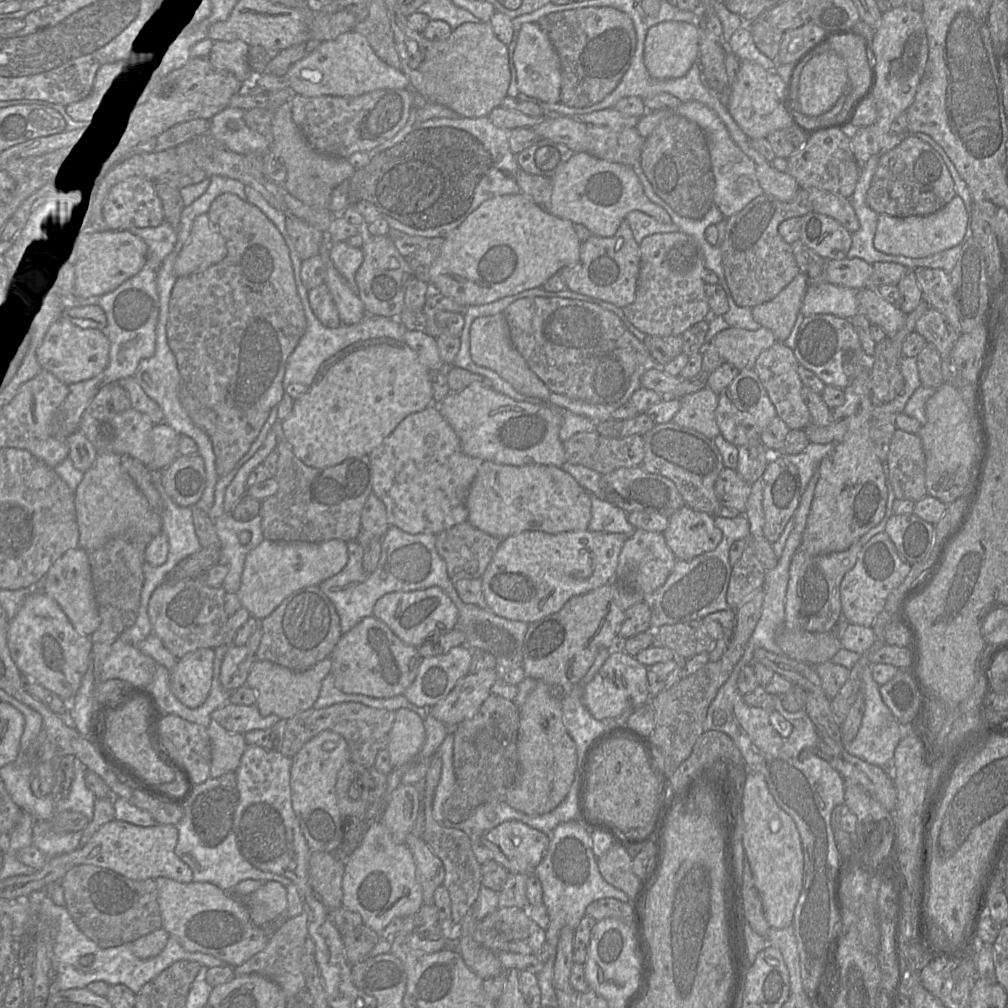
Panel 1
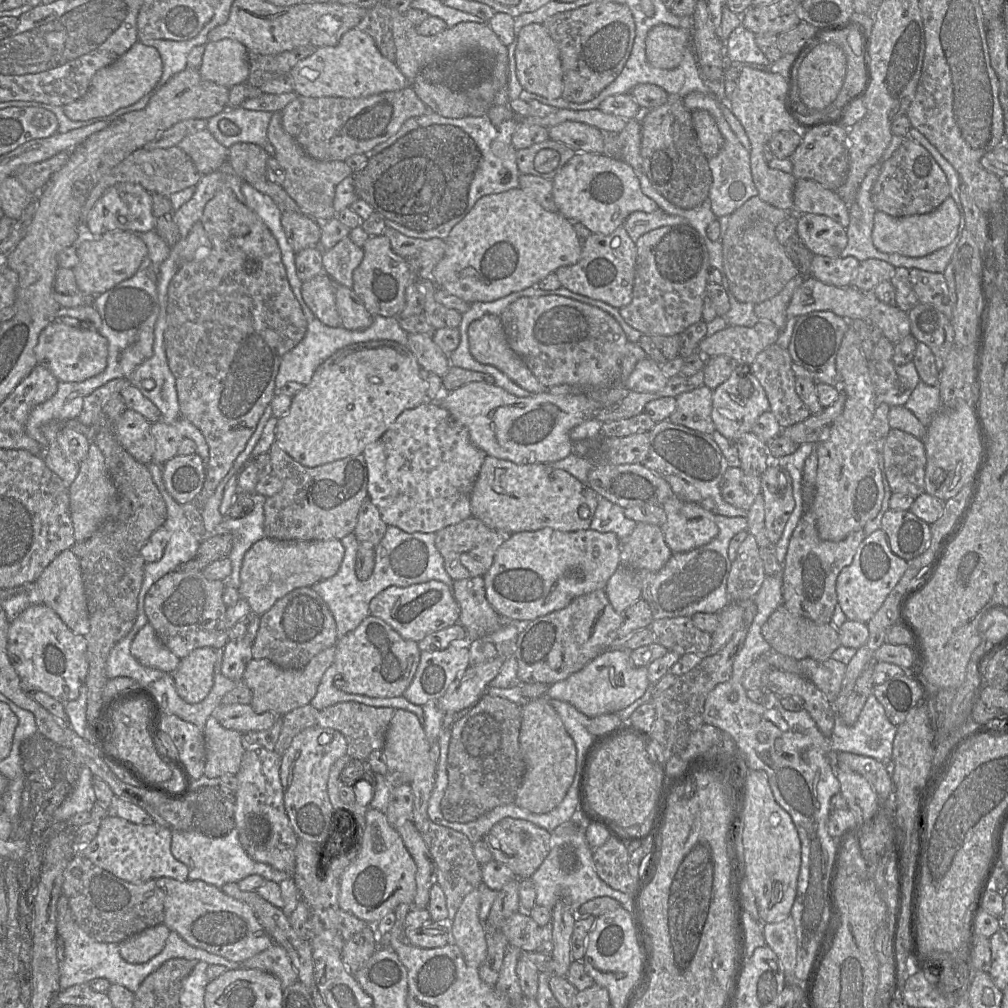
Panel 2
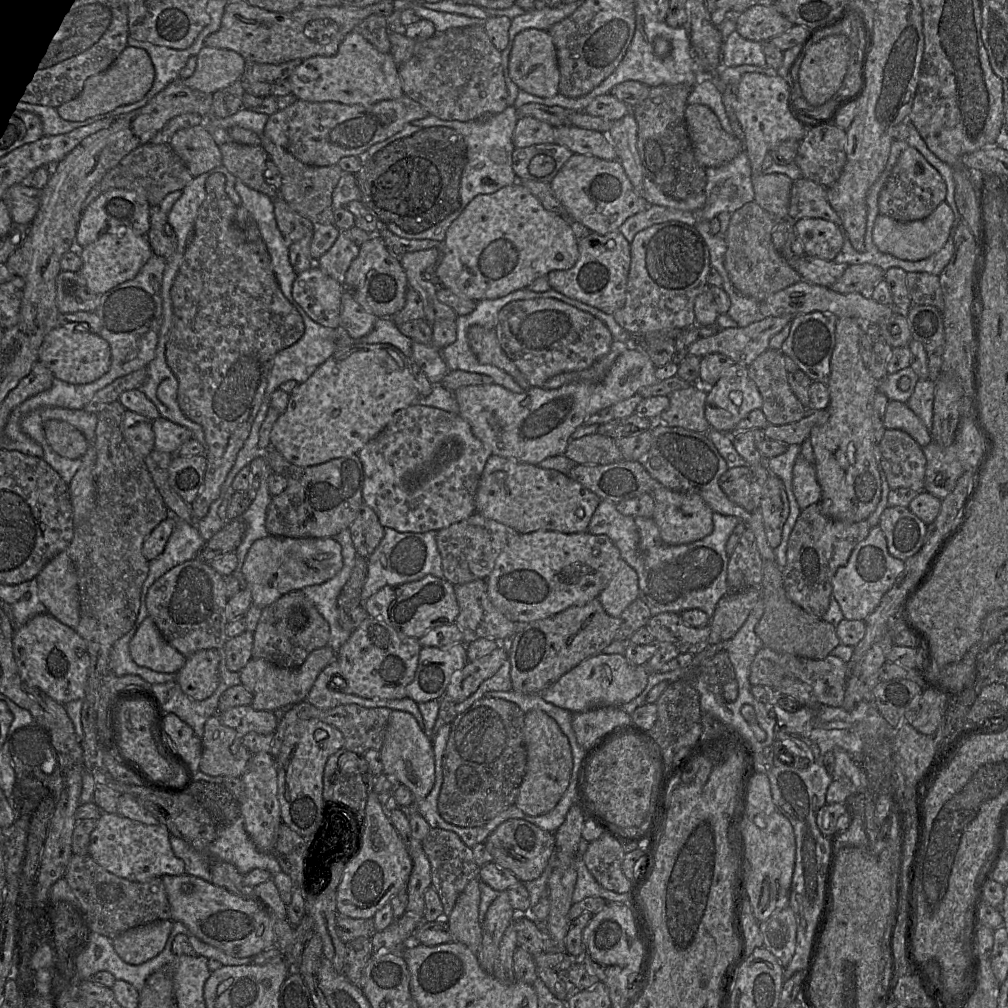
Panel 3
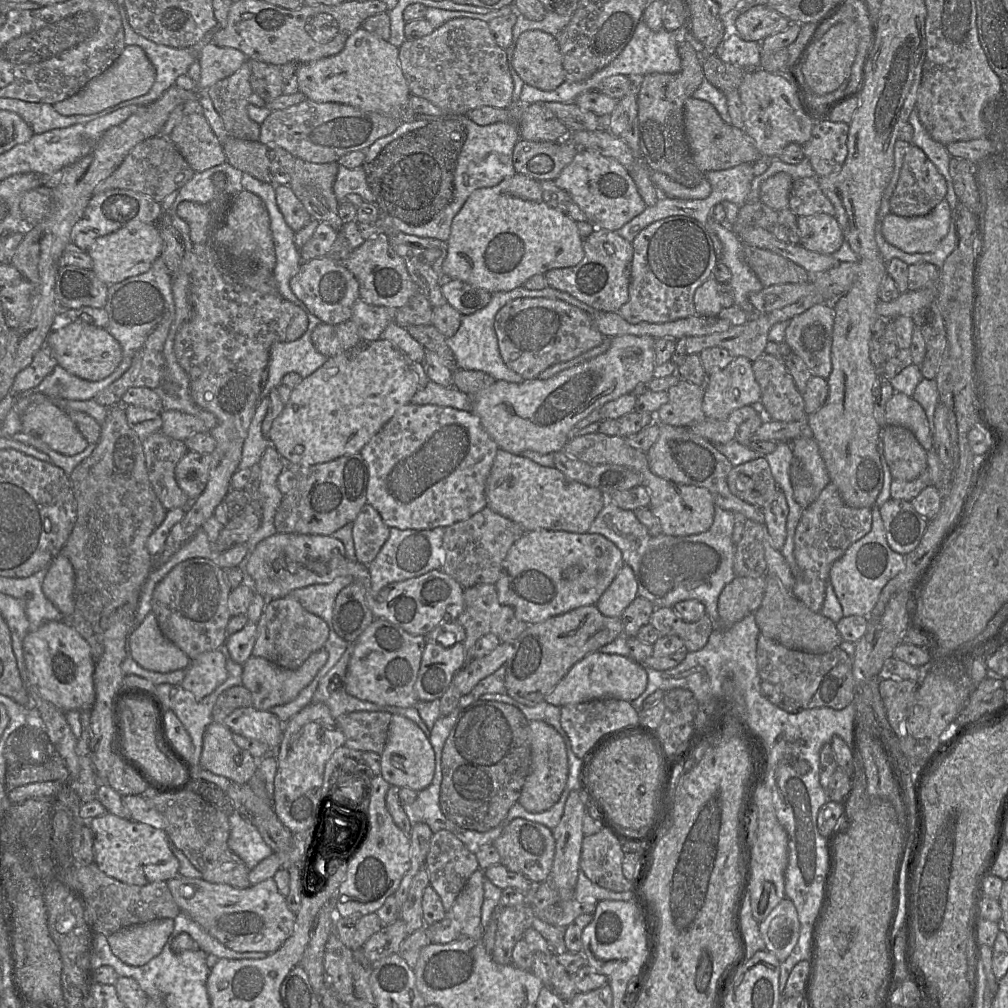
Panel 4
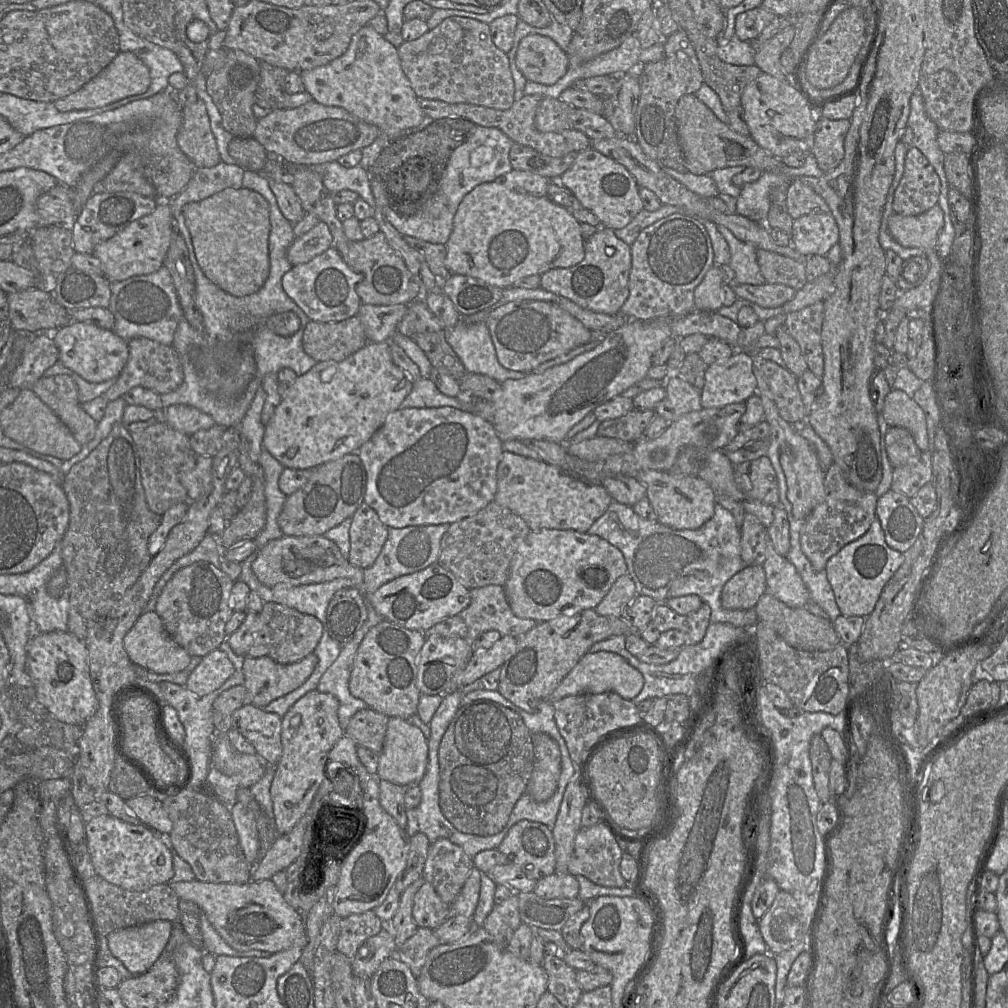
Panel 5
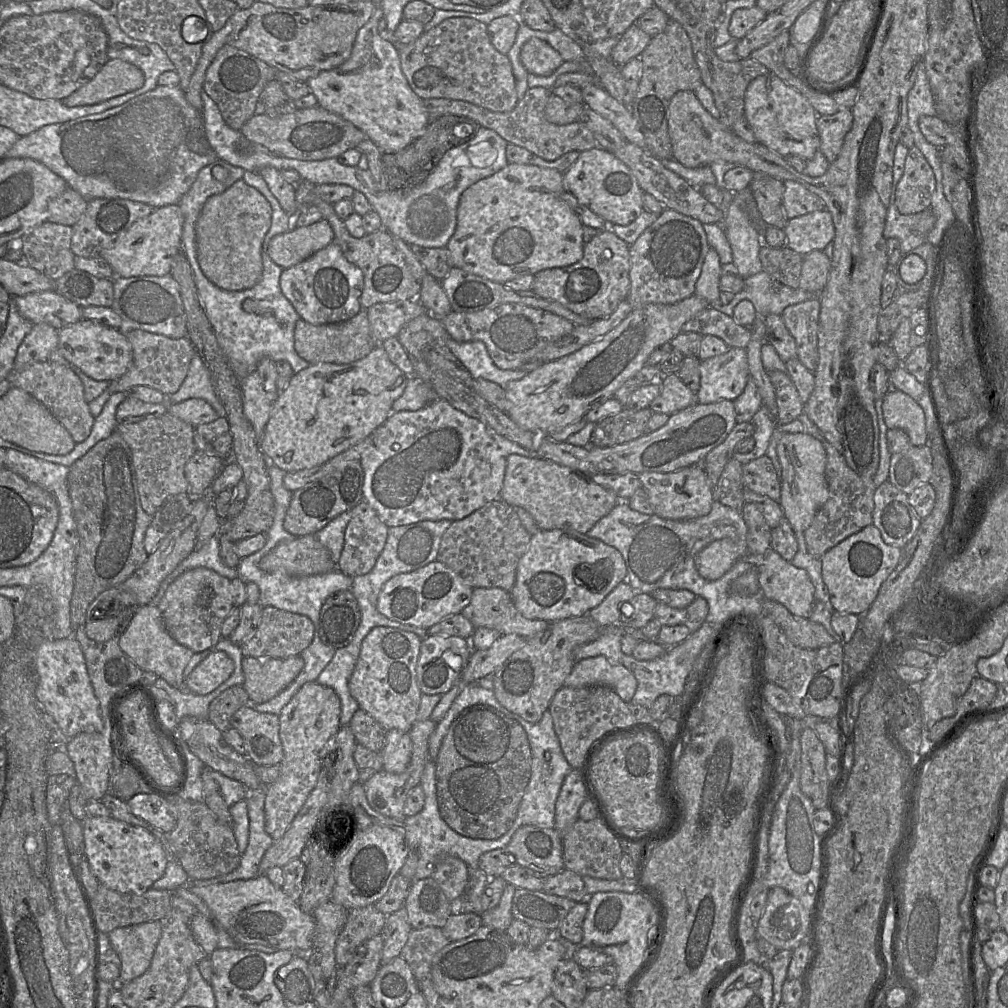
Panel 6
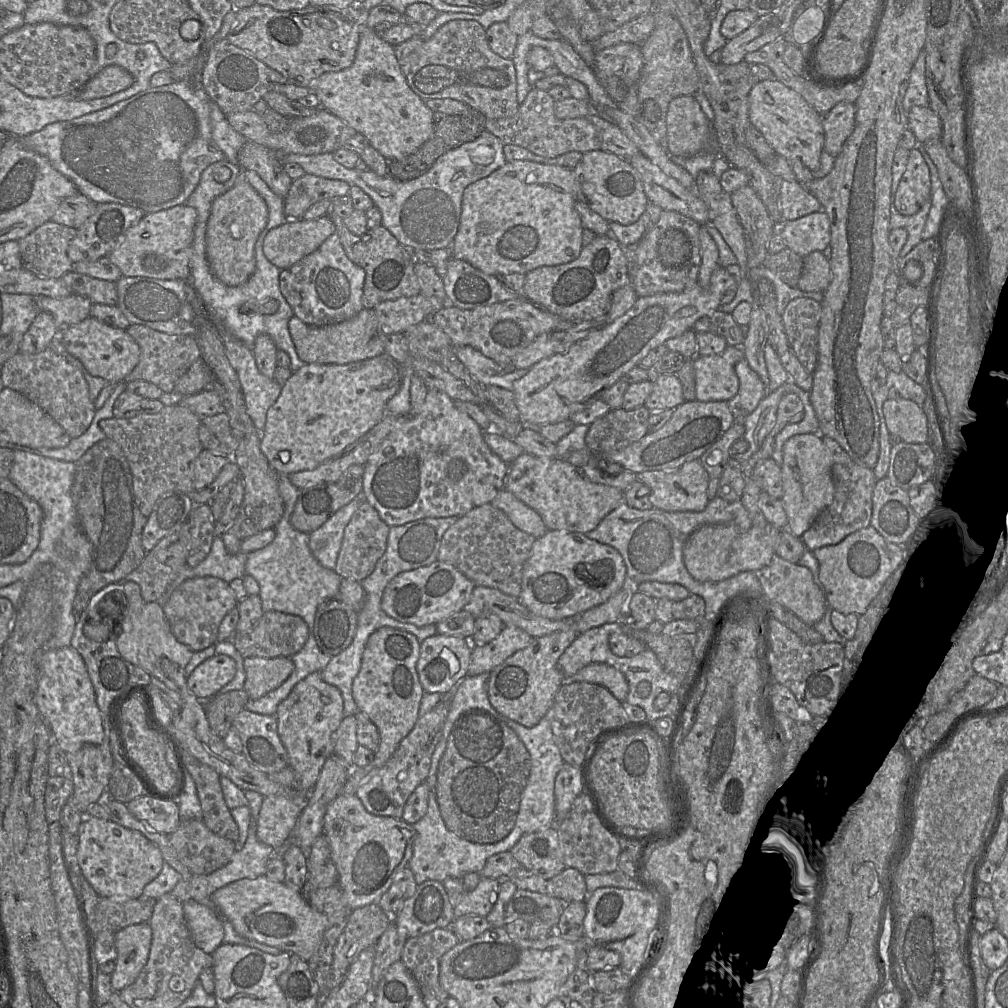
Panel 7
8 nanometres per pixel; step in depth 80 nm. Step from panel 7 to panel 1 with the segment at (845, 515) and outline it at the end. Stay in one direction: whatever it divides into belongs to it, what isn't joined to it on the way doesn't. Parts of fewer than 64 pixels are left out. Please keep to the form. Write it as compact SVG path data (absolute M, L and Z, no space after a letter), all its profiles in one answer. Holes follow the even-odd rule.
M859 540L845 551L823 556L810 556L798 548L789 568L784 608L785 627L814 633L833 631L842 613L840 584L844 575L854 567L859 550Z

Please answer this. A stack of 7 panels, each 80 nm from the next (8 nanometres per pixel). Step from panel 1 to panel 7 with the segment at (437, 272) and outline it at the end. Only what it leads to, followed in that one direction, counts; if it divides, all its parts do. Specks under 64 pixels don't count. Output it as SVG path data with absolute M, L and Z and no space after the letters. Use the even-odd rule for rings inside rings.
M528 160L507 161L490 175L465 188L459 229L451 244L450 255L497 277L511 273L527 274L541 266L571 262L583 247L584 228L574 207L575 202L573 169Z

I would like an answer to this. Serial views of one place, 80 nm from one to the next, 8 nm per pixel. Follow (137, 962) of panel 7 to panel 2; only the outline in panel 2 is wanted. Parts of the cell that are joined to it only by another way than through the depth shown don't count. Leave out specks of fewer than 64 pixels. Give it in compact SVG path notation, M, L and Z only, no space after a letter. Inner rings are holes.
M164 923L146 928L119 943L120 955L131 964L148 962L164 949L170 932Z

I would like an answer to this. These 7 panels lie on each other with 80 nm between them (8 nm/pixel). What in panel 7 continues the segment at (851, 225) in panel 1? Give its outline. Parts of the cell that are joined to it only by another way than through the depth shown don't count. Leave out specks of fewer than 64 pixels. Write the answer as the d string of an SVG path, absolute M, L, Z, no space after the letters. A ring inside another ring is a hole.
M783 180L781 184L778 206L783 221L822 210L822 205L810 191L798 181L790 180Z

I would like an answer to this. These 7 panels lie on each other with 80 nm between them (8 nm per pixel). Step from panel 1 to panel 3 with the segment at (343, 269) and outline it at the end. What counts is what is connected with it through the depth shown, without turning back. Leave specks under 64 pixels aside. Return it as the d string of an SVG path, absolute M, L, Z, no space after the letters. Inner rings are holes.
M348 229L340 230L334 244L317 260L317 264L332 278L344 284L346 272L358 255L360 245L352 239Z

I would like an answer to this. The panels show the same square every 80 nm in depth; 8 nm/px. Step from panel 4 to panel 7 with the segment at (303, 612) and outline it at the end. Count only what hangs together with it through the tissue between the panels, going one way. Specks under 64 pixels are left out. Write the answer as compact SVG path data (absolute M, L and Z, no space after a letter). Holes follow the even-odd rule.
M268 611L251 631L235 632L231 640L244 658L291 658L303 648L308 636L309 628L300 616Z

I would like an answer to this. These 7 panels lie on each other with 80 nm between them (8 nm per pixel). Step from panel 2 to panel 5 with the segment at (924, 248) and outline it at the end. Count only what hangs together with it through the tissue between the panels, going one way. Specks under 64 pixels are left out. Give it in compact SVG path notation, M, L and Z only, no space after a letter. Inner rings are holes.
M936 204L925 213L915 216L894 213L888 220L888 231L904 247L935 249L943 225L944 213Z

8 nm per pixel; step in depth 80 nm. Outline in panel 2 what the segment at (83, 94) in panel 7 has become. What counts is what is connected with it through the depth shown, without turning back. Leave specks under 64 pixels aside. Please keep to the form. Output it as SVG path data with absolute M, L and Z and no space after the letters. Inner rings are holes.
M138 41L114 63L100 69L94 75L86 94L64 106L64 112L73 121L109 116L121 108L135 104L152 91L162 74L163 62L159 51Z

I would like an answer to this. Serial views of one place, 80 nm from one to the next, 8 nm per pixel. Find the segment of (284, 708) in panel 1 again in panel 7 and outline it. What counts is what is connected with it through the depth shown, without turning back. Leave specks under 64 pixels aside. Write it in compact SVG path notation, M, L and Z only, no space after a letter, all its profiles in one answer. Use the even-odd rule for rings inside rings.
M288 657L244 658L246 679L243 690L249 699L259 699L285 682L294 668L293 661Z

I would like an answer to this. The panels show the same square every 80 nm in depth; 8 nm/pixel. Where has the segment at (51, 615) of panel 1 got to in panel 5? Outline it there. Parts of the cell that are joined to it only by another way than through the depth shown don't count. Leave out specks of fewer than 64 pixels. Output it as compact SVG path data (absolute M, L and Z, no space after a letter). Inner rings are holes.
M69 631L35 633L28 642L27 672L34 683L38 702L60 722L84 725L96 712L98 701L90 676L87 647L84 641Z

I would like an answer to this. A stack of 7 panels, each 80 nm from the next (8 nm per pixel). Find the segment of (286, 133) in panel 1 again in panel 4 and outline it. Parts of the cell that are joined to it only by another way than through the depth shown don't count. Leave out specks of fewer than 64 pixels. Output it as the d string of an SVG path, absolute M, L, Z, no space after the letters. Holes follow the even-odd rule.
M282 148L271 150L275 150L278 162L289 173L289 186L311 217L319 222L328 223L336 231L337 228L340 229L342 226L342 221L338 215L339 201L336 199L332 188L339 164L337 162L307 162L292 155Z

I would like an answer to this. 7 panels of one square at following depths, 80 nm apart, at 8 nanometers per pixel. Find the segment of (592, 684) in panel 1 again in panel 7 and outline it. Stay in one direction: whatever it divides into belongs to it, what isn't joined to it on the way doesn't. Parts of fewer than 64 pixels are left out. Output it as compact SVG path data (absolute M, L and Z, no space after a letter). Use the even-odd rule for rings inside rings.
M591 663L580 669L571 678L567 678L567 681L581 681L601 685L620 702L625 701L629 691L629 685L624 674L604 663Z

